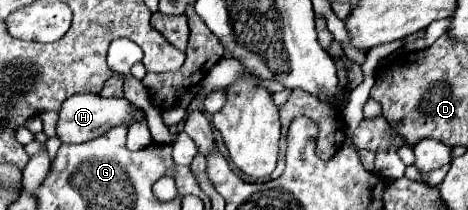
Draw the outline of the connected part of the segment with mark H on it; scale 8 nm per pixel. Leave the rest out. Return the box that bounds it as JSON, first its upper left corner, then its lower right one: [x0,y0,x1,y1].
[56,93,144,143]

